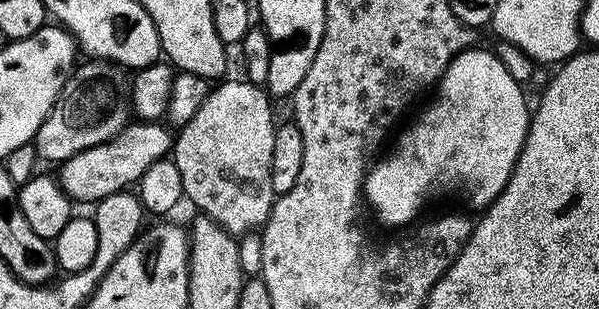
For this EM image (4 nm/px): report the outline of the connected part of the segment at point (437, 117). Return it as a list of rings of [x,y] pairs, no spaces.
[[[480,45],[468,47],[453,59],[437,82],[433,100],[425,112],[402,133],[385,160],[374,162],[365,176],[364,198],[377,210],[377,215],[393,227],[409,223],[421,211],[429,195],[445,195],[448,191],[461,190],[473,199],[481,209],[491,206],[509,184],[511,173],[517,164],[519,153],[529,132],[531,103],[525,100],[522,84],[507,73],[507,65],[492,50],[484,51]]]

